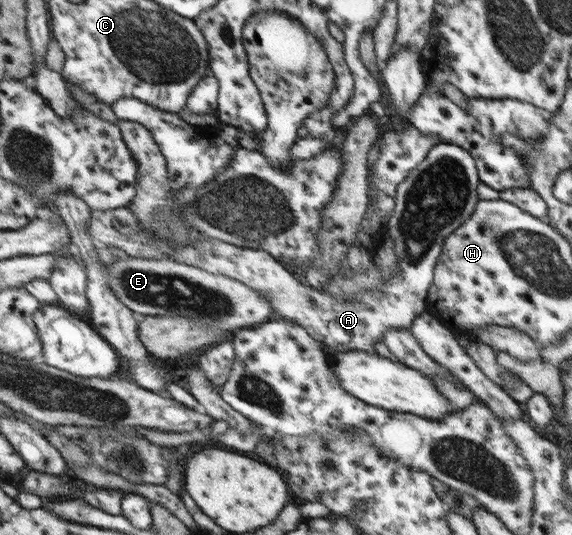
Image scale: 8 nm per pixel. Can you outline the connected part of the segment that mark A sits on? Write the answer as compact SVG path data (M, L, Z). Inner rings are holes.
M437 143L429 149L425 158L415 168L412 168L397 186L393 196L394 207L385 224L385 232L393 240L395 247L395 256L397 256L397 264L399 265L397 276L399 277L386 276L386 282L380 288L374 288L372 292L360 292L358 296L346 296L342 300L337 300L324 291L302 285L289 274L280 261L261 249L241 248L234 244L217 239L207 239L206 237L201 237L198 242L191 242L191 248L189 248L189 244L174 246L174 244L156 240L150 232L140 228L127 206L111 210L97 209L92 211L91 218L88 220L88 233L98 245L107 247L113 245L115 248L124 250L124 254L129 257L173 259L213 274L230 276L246 287L261 293L270 302L275 317L300 325L313 338L318 338L325 346L329 346L334 353L337 351L357 352L362 350L371 354L375 352L373 344L382 341L384 332L389 331L389 329L409 328L413 320L424 312L427 289L432 283L433 267L441 252L441 245L445 237L459 227L461 223L464 223L474 211L473 208L476 208L475 202L478 200L475 196L475 188L477 188L479 180L477 180L475 165L473 157L459 145Z

